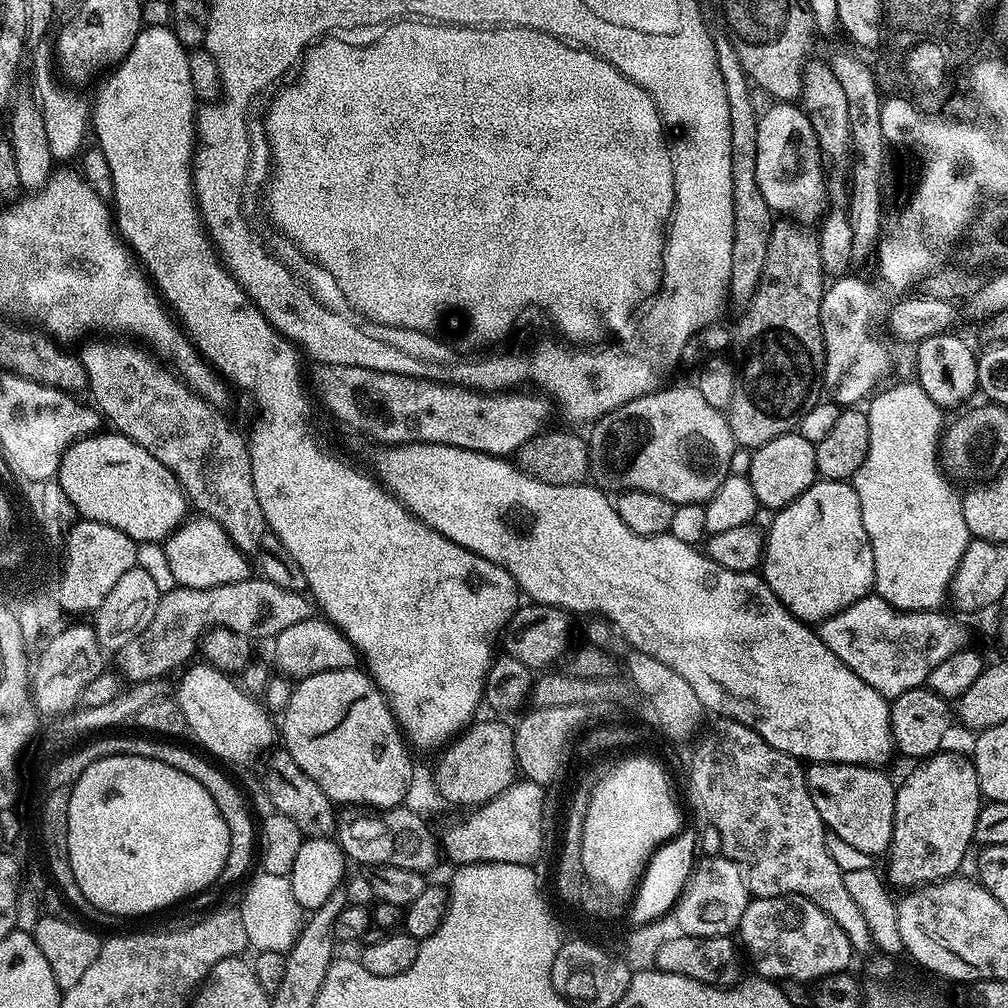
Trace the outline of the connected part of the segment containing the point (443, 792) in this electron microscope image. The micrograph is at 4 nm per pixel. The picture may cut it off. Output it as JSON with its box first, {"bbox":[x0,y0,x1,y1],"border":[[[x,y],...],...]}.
{"bbox":[432,718,517,806],"border":[[[500,718],[492,719],[496,720],[473,723],[443,745],[444,753],[436,760],[432,780],[436,783],[437,794],[446,803],[479,806],[490,802],[512,784],[517,783],[513,725],[503,724],[500,721],[503,719]]]}

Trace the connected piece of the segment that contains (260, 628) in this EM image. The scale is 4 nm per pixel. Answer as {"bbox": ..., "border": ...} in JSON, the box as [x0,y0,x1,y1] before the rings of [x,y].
{"bbox":[124,578,313,683],"border":[[[249,578],[213,588],[172,586],[169,592],[167,589],[161,595],[152,622],[124,649],[128,655],[128,676],[131,683],[149,683],[166,675],[171,668],[187,665],[193,659],[191,656],[197,655],[205,632],[213,629],[225,628],[253,642],[271,641],[282,634],[282,630],[309,619],[313,612],[313,605],[305,593],[282,590],[282,586],[274,586],[274,582],[263,578]]]}

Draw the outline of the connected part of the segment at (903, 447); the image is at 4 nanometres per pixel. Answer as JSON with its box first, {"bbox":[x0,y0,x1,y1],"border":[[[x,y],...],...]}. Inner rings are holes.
{"bbox":[850,382,970,612],"border":[[[915,382],[896,384],[879,392],[871,397],[872,405],[866,408],[870,440],[864,461],[850,481],[862,506],[862,526],[866,526],[874,550],[874,592],[899,612],[935,612],[943,600],[949,599],[952,579],[970,539],[966,518],[962,518],[961,497],[958,492],[956,496],[951,482],[944,477],[945,469],[938,455],[942,448],[945,413]]]}

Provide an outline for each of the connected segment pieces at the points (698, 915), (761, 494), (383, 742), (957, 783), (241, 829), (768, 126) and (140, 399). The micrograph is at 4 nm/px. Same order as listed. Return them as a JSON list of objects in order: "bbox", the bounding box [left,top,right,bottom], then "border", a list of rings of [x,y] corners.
[{"bbox":[674,856,750,936],"border":[[[709,856],[693,867],[674,907],[676,924],[686,936],[732,936],[739,929],[750,899],[743,870],[725,856]]]},{"bbox":[746,430,818,509],"border":[[[793,430],[782,434],[751,453],[752,461],[748,464],[746,475],[750,486],[754,486],[754,498],[761,509],[785,508],[787,504],[794,502],[794,498],[810,490],[810,486],[818,479],[815,443],[798,433],[799,431]]]},{"bbox":[278,667,412,810],"border":[[[359,667],[330,670],[299,681],[282,713],[284,721],[278,724],[282,748],[310,774],[310,778],[314,778],[314,782],[318,782],[333,805],[369,804],[372,810],[399,808],[407,801],[404,799],[412,788],[410,744],[380,687],[367,671],[360,671]]]},{"bbox":[886,750,982,890],"border":[[[941,750],[934,756],[921,759],[920,764],[904,781],[899,781],[896,789],[896,805],[894,806],[894,830],[892,831],[892,841],[886,853],[886,861],[888,860],[888,874],[886,880],[893,889],[906,888],[904,890],[919,890],[928,884],[935,884],[942,880],[947,880],[950,876],[955,876],[961,871],[960,863],[964,860],[964,855],[968,852],[968,847],[974,844],[973,836],[975,834],[975,823],[978,821],[979,812],[982,807],[982,797],[980,794],[980,783],[978,782],[978,774],[976,767],[972,765],[971,759],[967,755],[955,756],[949,750]]]},{"bbox":[96,734,258,885],"border":[[[108,734],[108,744],[104,744],[100,740],[100,748],[96,748],[97,758],[100,760],[100,752],[104,752],[104,748],[108,748],[108,756],[141,756],[158,762],[166,762],[166,766],[174,766],[174,770],[182,770],[182,774],[190,774],[190,778],[194,778],[194,782],[202,782],[206,794],[210,794],[210,798],[214,798],[214,806],[218,806],[218,814],[222,814],[222,822],[226,822],[226,830],[230,830],[230,850],[226,854],[226,866],[222,866],[220,871],[219,883],[223,885],[232,884],[235,880],[242,879],[241,881],[243,881],[249,875],[248,867],[254,864],[258,856],[258,824],[257,821],[252,821],[252,812],[248,809],[243,794],[236,789],[235,782],[226,773],[219,772],[215,768],[217,765],[211,759],[205,758],[199,751],[196,753],[191,752],[188,748],[183,748],[180,745],[183,743],[169,742],[164,738],[149,738],[144,734],[136,735],[140,736]]]},{"bbox":[756,102,826,214],"border":[[[776,102],[773,108],[763,109],[758,122],[758,162],[756,163],[756,177],[758,190],[762,190],[762,198],[766,198],[773,213],[792,214],[799,204],[812,200],[822,192],[825,187],[826,172],[822,167],[822,157],[815,137],[814,130],[803,107],[792,102]]]},{"bbox":[78,340,266,554],"border":[[[92,340],[84,349],[79,349],[78,355],[84,367],[86,378],[88,379],[86,388],[87,391],[92,391],[92,397],[90,397],[91,403],[95,405],[101,417],[103,417],[107,423],[108,420],[112,423],[109,425],[111,425],[115,431],[119,432],[122,436],[129,436],[135,444],[142,446],[142,450],[154,454],[154,458],[158,458],[158,462],[162,462],[162,466],[166,466],[166,470],[170,470],[176,475],[176,481],[180,483],[184,495],[188,497],[189,505],[191,505],[199,515],[208,516],[214,522],[218,522],[218,526],[222,526],[222,530],[226,530],[228,537],[240,547],[241,552],[245,554],[259,553],[260,543],[264,537],[266,525],[264,515],[262,514],[262,506],[258,506],[258,494],[254,494],[254,474],[250,466],[250,454],[248,453],[248,442],[245,433],[243,431],[239,432],[239,430],[215,408],[217,406],[215,403],[205,400],[200,393],[191,388],[187,380],[177,375],[171,367],[168,367],[169,369],[163,368],[163,366],[155,360],[157,357],[153,355],[147,347],[141,346],[139,343],[136,344],[119,344],[116,340]]]}]

